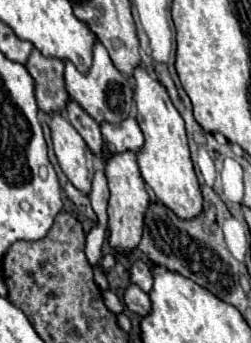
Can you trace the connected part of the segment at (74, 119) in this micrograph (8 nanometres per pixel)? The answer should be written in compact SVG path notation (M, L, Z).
M74 101L68 103L68 121L72 123L72 127L82 135L82 139L86 141L86 145L90 147L90 151L100 159L100 147L104 147L104 137L100 133L100 125L80 109L80 105L76 105Z

